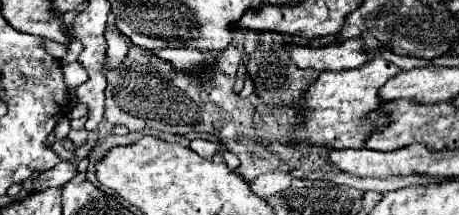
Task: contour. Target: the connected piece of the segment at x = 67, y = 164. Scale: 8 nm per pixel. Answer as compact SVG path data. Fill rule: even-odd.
M62 161L62 163L56 165L54 169L40 173L40 175L34 179L30 193L40 193L40 191L50 189L50 187L62 189L62 187L64 187L68 181L72 181L74 177L76 177L76 163L74 163L74 161Z

